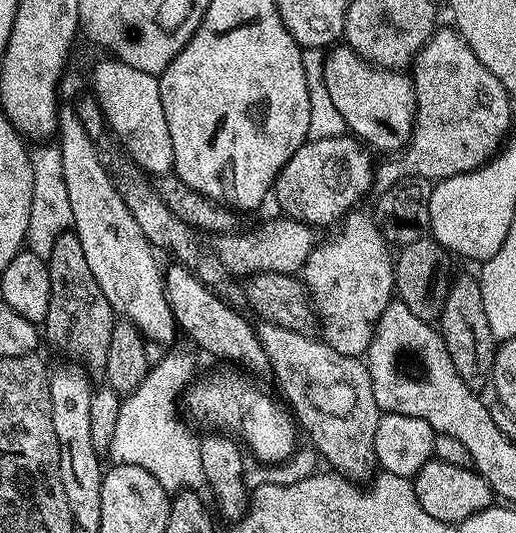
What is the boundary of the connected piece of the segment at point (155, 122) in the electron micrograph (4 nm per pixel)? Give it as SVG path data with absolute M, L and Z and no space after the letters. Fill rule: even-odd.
M103 57L91 75L91 87L96 101L103 109L107 118L110 132L119 137L120 143L128 151L130 162L141 168L144 173L153 177L162 177L172 174L175 162L173 161L173 140L169 137L169 124L165 121L165 108L161 106L161 89L158 78L149 73L141 73L141 69L133 69L133 65L125 65L114 57Z

